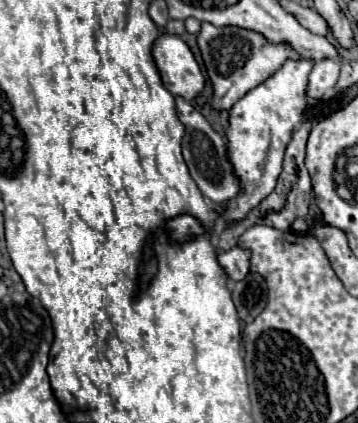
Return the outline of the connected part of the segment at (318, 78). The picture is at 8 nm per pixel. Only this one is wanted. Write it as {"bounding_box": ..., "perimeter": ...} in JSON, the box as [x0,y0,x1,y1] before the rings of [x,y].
{"bounding_box":[308,60,339,100],"perimeter":[[[319,60],[309,76],[308,99],[329,100],[335,96],[334,87],[339,78],[339,62]]]}

